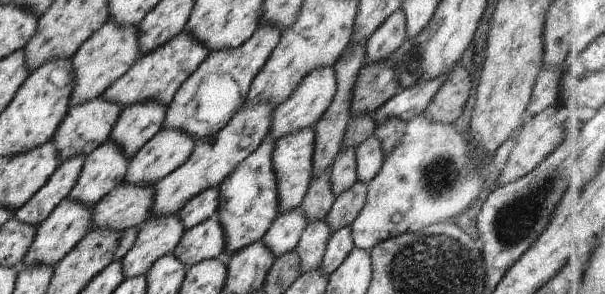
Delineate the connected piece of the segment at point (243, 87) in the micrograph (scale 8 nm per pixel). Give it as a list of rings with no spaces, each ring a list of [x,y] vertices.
[[[264,23],[250,39],[235,49],[211,51],[203,63],[186,79],[167,106],[162,129],[180,129],[188,133],[194,142],[212,137],[221,131],[226,121],[247,102],[254,77],[262,70],[272,51],[280,42],[281,32],[272,23]]]

